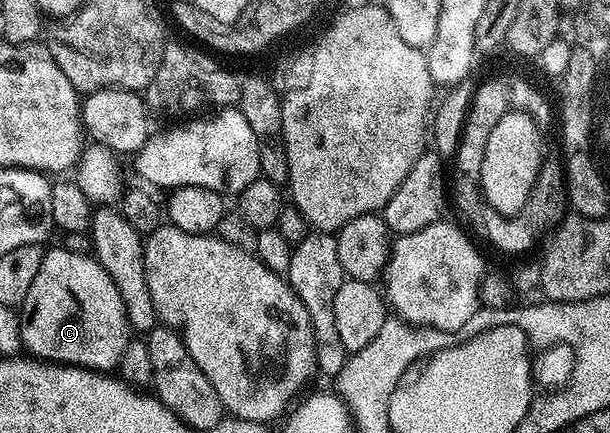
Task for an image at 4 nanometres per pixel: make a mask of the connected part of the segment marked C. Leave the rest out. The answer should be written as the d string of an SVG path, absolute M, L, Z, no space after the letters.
M57 245L54 251L46 250L43 265L39 265L39 273L31 290L21 302L19 318L22 348L32 358L46 359L48 363L64 363L67 367L112 372L123 357L123 349L127 349L131 338L127 313L123 309L123 297L119 297L115 281L107 277L107 269L103 269L103 265L99 265L92 254L69 252L62 245Z

